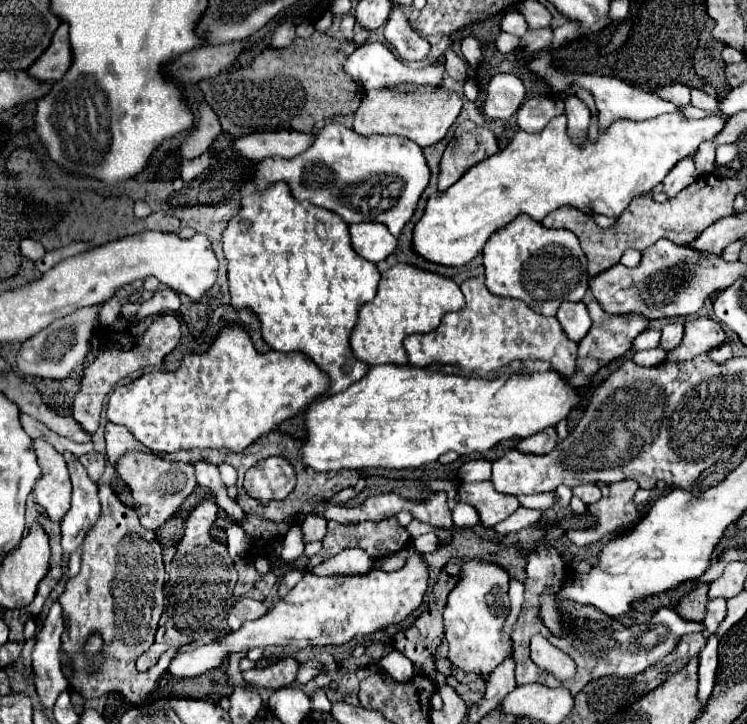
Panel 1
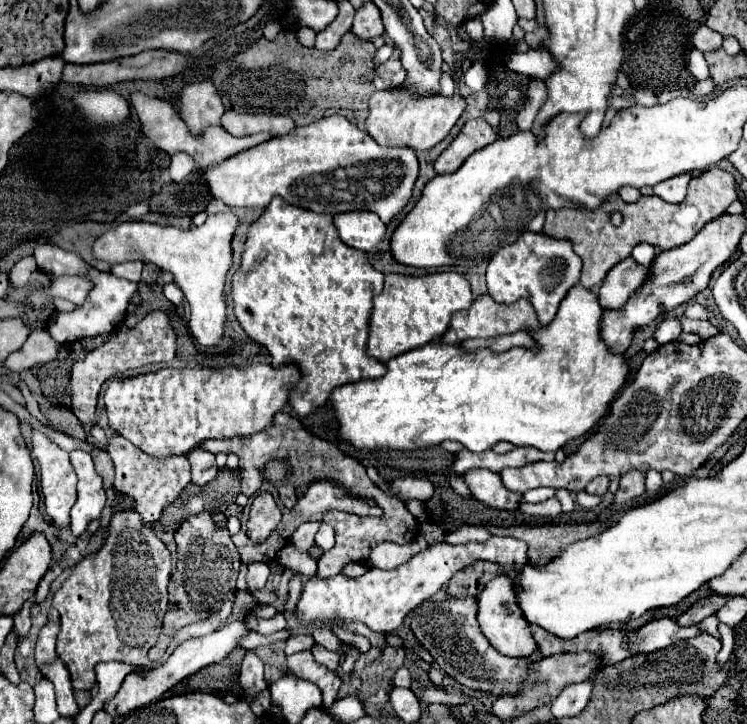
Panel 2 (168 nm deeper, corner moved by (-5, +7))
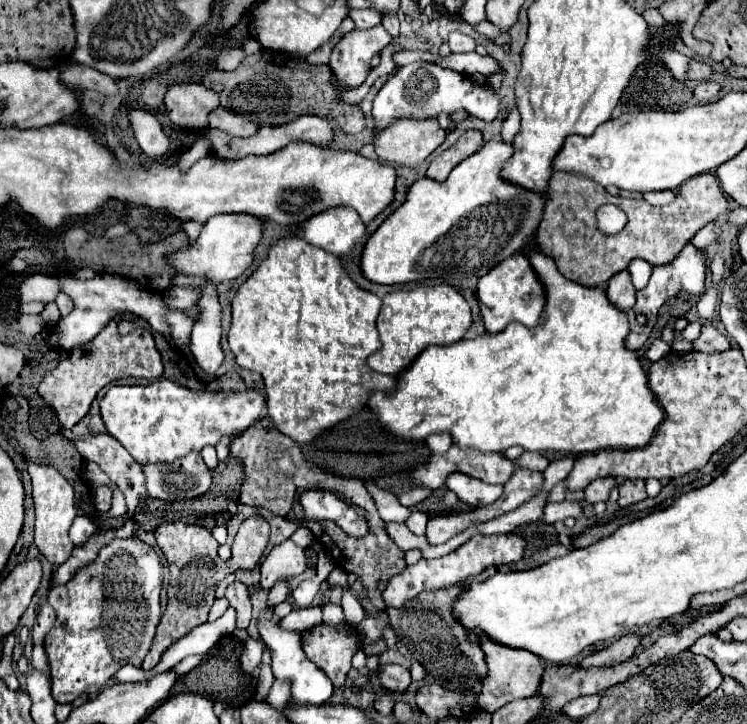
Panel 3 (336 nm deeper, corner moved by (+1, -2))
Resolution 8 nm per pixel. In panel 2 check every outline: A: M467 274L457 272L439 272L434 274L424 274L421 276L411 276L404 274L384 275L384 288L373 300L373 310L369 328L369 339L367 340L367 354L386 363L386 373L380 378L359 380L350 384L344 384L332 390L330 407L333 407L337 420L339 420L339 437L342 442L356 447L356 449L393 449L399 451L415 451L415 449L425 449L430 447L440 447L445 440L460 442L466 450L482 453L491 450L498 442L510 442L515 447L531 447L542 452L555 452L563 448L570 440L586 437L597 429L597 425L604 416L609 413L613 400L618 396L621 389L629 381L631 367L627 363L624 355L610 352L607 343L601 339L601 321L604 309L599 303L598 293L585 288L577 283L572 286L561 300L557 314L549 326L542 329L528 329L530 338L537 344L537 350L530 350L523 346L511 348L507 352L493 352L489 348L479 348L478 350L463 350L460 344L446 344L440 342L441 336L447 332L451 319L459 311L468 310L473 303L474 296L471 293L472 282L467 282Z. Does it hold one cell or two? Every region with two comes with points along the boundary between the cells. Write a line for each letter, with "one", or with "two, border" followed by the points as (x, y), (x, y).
A: two, border (438, 340), (409, 349), (385, 362)

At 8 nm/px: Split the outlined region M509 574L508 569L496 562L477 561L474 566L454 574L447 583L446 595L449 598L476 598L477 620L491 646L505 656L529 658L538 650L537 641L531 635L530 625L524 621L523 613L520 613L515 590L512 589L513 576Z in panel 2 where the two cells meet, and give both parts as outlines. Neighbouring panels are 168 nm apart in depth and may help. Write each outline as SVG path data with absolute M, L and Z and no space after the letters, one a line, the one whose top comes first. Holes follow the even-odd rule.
M477 561L474 566L455 573L447 583L447 597L449 598L476 598L483 587L491 580L510 572L496 562Z
M502 575L488 582L476 596L478 602L477 620L481 632L487 637L491 646L500 654L509 657L529 658L536 650L537 641L531 635L530 625L524 621L517 604L515 590L512 589L513 576Z

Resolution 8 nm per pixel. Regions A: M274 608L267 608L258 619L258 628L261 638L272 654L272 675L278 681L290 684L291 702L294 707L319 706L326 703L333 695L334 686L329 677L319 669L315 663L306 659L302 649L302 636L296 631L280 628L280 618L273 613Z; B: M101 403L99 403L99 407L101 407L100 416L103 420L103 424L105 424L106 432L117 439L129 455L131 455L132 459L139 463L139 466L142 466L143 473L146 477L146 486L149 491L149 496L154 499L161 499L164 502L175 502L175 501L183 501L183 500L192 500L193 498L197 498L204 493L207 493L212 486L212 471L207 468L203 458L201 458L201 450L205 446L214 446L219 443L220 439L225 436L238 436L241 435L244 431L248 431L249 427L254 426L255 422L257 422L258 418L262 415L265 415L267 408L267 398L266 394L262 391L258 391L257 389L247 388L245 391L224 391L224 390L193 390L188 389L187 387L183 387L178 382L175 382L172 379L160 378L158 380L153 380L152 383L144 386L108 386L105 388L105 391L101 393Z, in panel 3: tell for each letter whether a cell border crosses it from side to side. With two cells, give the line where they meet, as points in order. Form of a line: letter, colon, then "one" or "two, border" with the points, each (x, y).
A: one
B: two, border (199, 454), (191, 451), (172, 462), (148, 463), (142, 466)

